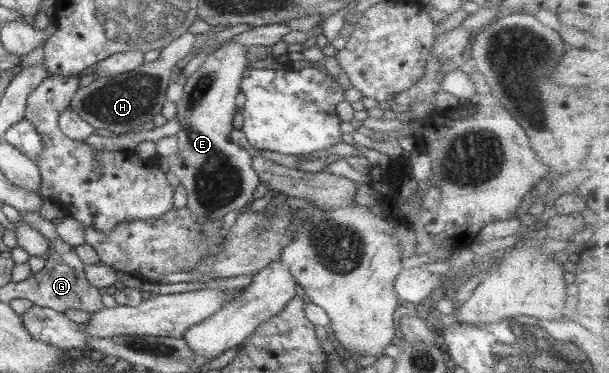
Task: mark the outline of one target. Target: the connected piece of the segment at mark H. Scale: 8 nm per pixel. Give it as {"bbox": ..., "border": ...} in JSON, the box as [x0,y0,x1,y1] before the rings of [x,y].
{"bbox":[69,31,195,134],"border":[[[186,31],[174,42],[160,47],[160,53],[155,60],[144,61],[133,71],[108,78],[95,78],[88,85],[78,86],[69,101],[69,110],[94,129],[108,129],[114,134],[141,129],[144,123],[152,121],[153,116],[160,113],[163,103],[167,100],[166,92],[173,87],[175,63],[190,53],[194,42],[195,34]]]}

